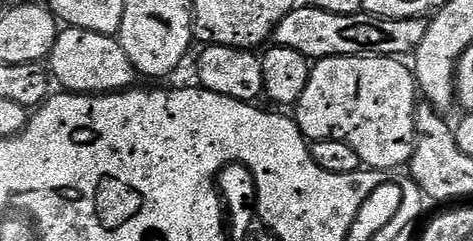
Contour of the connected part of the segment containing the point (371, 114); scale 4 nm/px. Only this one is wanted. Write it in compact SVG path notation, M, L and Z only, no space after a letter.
M322 57L309 70L307 87L303 87L303 95L295 106L295 120L306 141L326 141L330 137L347 143L347 147L359 155L364 168L390 171L410 164L416 147L418 101L417 79L404 60L396 57Z

